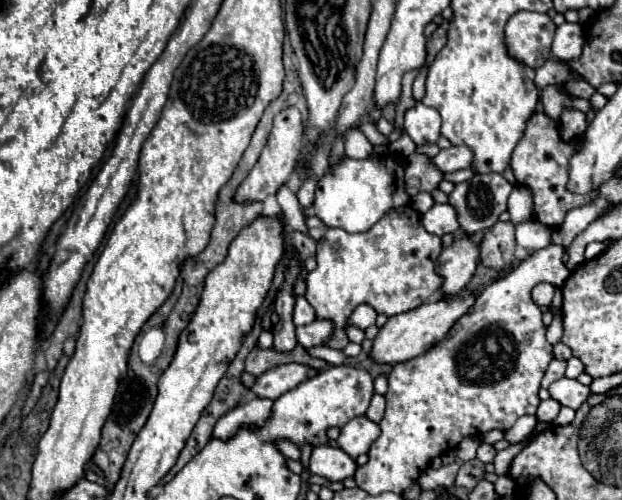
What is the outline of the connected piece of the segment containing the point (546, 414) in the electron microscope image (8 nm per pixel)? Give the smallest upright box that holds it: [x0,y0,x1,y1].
[536,398,560,424]

